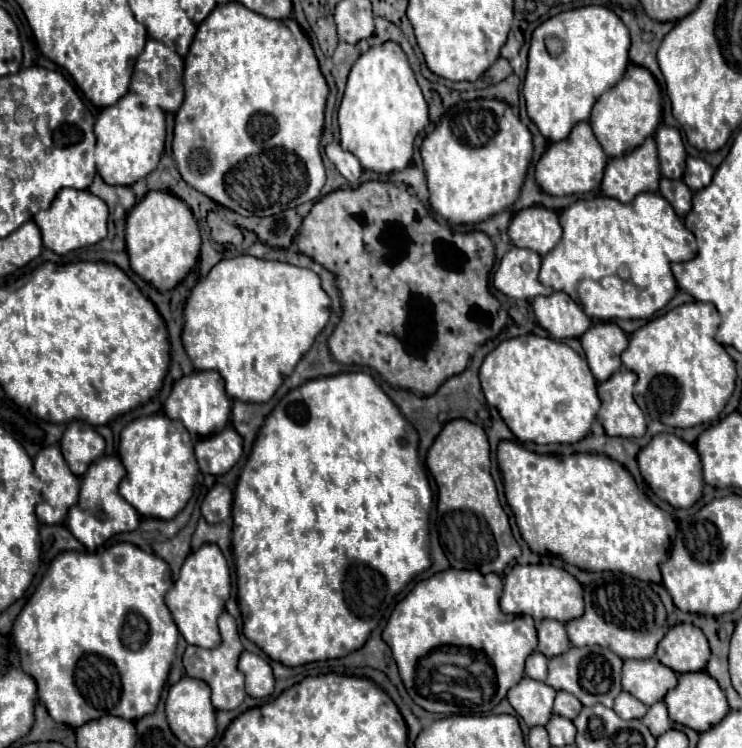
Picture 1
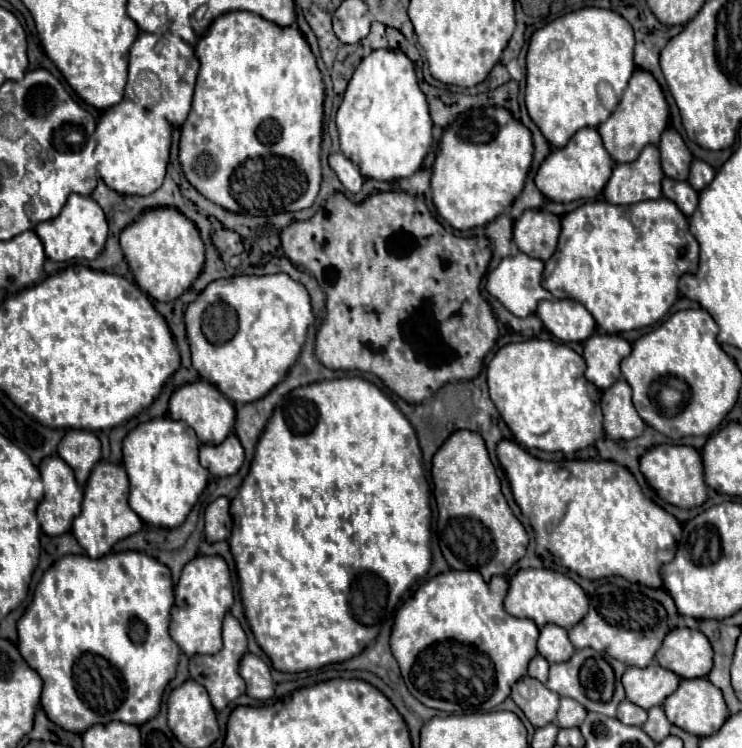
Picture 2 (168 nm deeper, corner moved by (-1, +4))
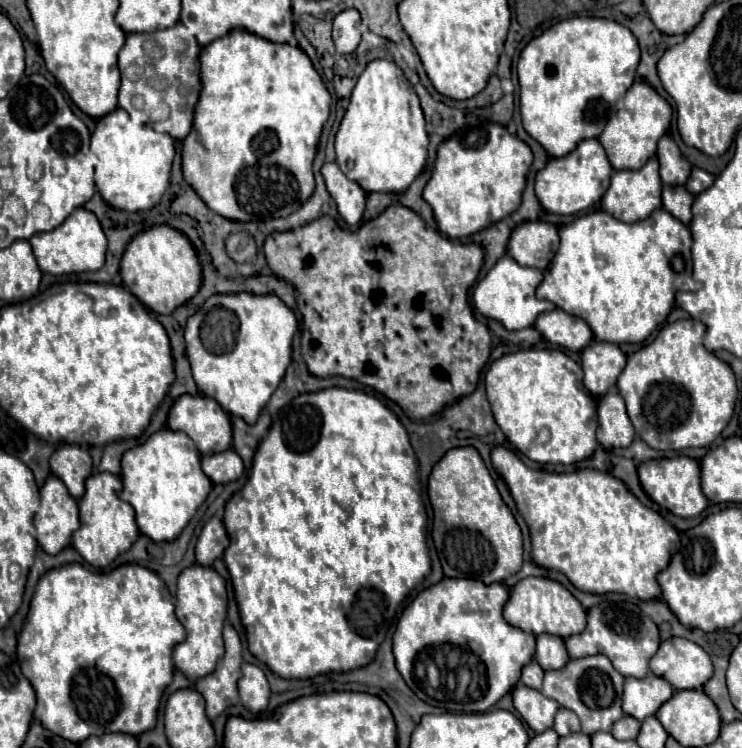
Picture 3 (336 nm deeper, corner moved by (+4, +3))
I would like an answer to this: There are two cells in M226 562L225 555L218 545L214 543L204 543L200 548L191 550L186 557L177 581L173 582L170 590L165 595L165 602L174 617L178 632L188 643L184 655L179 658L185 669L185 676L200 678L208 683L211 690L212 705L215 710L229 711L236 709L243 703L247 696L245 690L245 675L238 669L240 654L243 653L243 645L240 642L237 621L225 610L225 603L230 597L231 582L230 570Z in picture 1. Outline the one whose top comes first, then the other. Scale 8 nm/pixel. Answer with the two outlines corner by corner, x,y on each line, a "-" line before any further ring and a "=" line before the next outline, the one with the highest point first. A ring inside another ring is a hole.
204,543
200,548
191,550
186,557
177,581
173,582
165,595
165,602
174,617
178,632
189,645
213,649
221,642
219,616
225,610
230,597
230,570
225,555
218,545
=
224,610
217,622
219,622
221,642
213,649
188,644
184,655
179,660
183,663
185,676
200,678
201,681
208,683
211,690
212,705
215,706
215,710
229,711
241,705
247,696
245,675
238,669
240,654
243,653
243,645
240,642
237,621
234,620
230,613

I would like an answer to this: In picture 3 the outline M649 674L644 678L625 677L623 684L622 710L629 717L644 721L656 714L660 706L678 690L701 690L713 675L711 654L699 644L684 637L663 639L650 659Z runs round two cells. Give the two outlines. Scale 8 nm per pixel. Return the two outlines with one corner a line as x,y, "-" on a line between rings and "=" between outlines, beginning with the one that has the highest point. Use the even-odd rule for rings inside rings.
684,637
663,639
654,656
650,659
649,671
665,678
670,685
678,690
701,690
713,675
711,654
699,644
=
651,672
644,678
625,677
622,710
637,721
644,721
655,715
674,693
668,680

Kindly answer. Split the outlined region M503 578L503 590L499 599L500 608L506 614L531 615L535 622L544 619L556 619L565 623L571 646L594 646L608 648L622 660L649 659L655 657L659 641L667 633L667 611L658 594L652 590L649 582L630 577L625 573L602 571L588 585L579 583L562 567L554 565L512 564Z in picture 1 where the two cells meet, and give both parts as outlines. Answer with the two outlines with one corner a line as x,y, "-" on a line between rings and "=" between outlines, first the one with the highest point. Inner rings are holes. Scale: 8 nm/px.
540,562
537,565
512,564
502,578
503,590
499,605
506,614
531,615
536,623
544,619
566,623
580,617
585,611
582,584
562,567
=
602,571
594,581
583,585
585,611
580,617
572,618
565,623
571,646
594,646
608,648
622,660
649,659
655,657
659,641
667,633
667,611
658,594
652,590
649,582
630,577
625,573

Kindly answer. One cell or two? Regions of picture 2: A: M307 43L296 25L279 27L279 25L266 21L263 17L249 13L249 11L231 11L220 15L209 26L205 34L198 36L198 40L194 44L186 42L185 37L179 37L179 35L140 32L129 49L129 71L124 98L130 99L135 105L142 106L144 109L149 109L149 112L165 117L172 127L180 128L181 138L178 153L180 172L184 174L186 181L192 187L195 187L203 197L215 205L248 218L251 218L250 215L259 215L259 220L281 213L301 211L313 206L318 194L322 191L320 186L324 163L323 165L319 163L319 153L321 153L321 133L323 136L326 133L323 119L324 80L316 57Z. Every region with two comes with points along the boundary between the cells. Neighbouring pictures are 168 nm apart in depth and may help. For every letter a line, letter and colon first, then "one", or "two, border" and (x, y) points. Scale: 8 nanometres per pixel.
A: two, border (194, 44), (193, 48), (199, 61), (199, 68), (194, 82), (190, 111), (180, 127)

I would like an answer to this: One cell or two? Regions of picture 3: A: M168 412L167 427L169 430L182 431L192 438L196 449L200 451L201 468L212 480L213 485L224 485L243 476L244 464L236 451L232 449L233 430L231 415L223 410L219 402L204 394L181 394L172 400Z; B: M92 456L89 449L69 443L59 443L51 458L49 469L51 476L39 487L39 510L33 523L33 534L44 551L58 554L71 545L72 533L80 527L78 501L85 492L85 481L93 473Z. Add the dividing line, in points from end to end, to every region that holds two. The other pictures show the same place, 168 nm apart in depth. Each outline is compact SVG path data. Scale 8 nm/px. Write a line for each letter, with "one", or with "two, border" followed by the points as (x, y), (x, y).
A: two, border (230, 447), (215, 453), (201, 455)
B: two, border (51, 474), (53, 473), (63, 483), (67, 492), (76, 501)

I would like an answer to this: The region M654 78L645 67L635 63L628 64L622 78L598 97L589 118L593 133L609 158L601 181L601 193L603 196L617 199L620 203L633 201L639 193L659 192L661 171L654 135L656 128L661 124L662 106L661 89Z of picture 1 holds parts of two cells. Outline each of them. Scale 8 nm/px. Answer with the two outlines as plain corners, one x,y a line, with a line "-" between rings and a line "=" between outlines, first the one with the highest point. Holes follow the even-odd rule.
630,63
622,78
598,97
589,124
608,158
624,156
647,137
655,135
656,128
661,124
662,106
661,89
654,78
645,67
=
651,136
641,142
641,145
629,150
629,153
625,153
624,156
609,158
600,189
603,196
617,199
620,203
629,203
639,193
659,192
660,178
657,147
654,136

